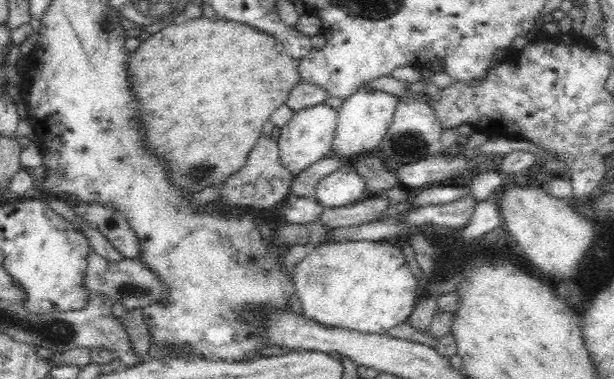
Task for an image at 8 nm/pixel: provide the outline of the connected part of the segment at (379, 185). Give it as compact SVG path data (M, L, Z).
M366 152L354 156L350 166L352 166L352 170L355 170L364 179L367 192L379 196L382 195L384 190L400 185L397 182L395 173L389 172L376 156L370 156L370 154L364 156L364 154Z

